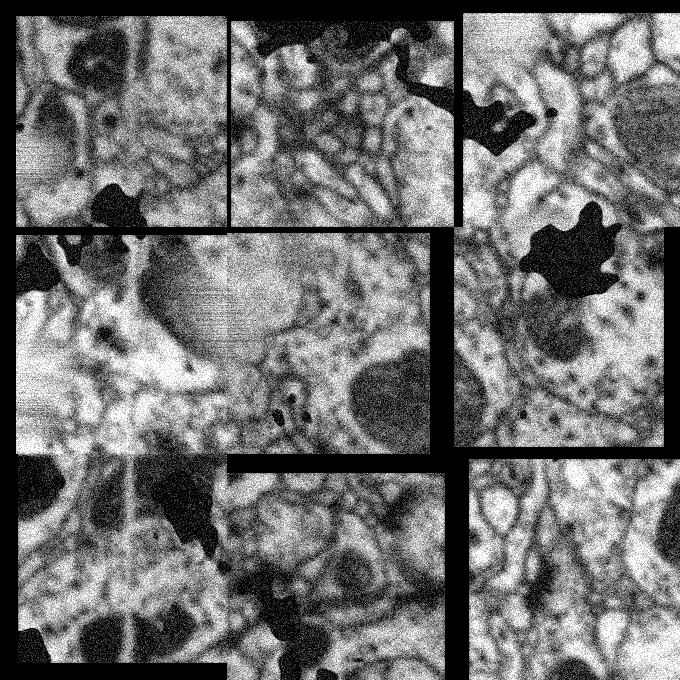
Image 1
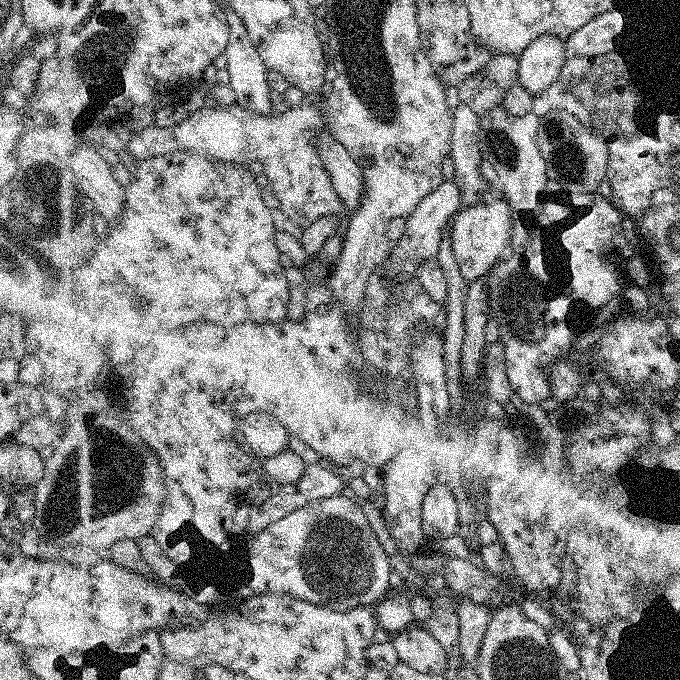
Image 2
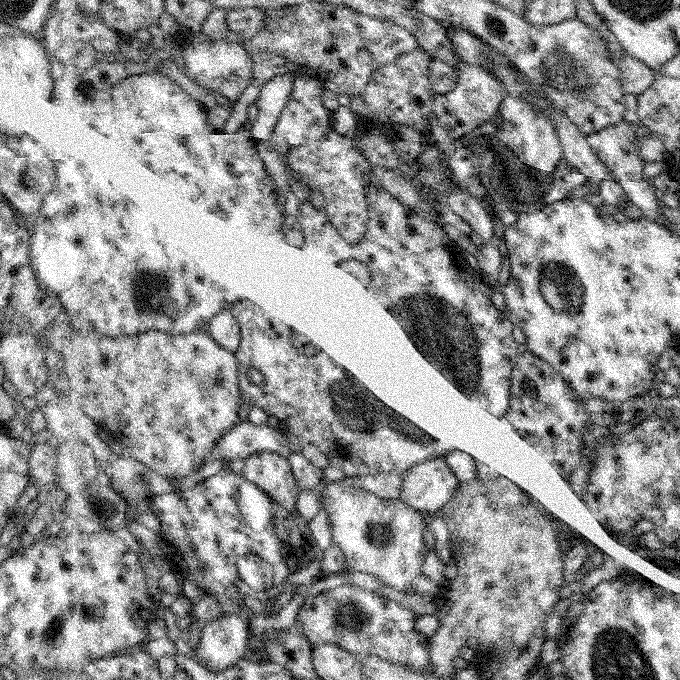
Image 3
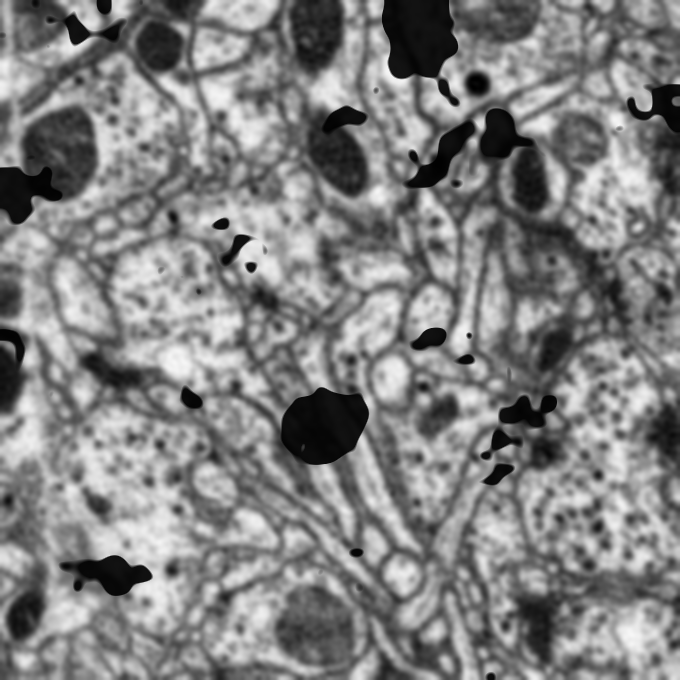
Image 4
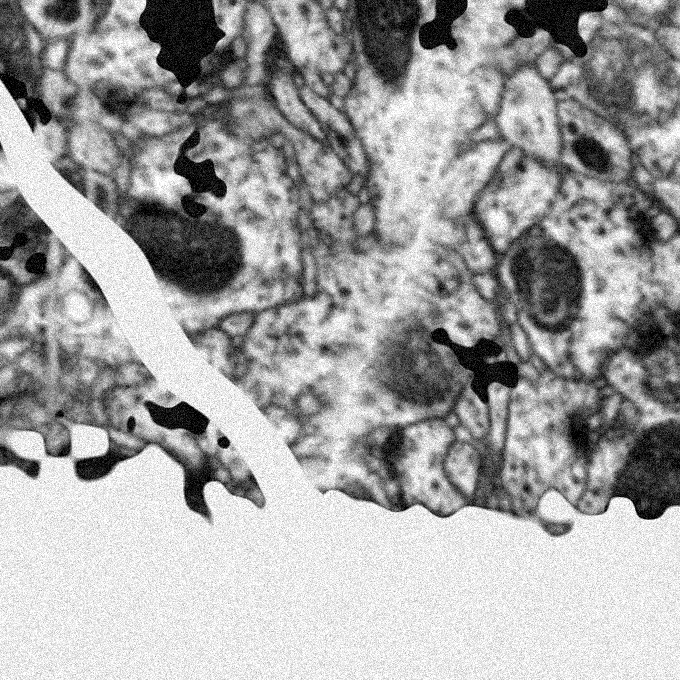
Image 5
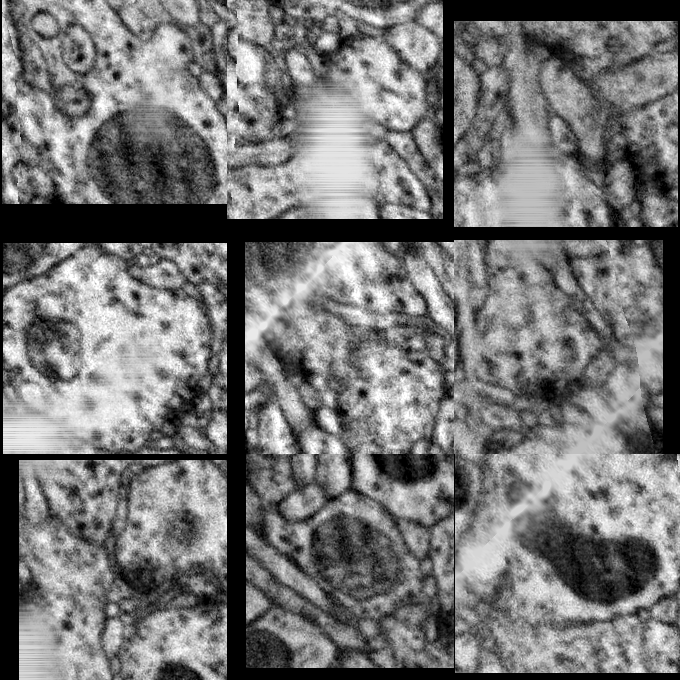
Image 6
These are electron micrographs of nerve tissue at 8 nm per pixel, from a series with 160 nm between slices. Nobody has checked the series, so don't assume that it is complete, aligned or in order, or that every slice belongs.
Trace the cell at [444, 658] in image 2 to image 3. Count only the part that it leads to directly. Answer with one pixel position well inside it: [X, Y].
[334, 666]

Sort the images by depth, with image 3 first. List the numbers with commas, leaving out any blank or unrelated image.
3, 6, 1, 5, 2, 4

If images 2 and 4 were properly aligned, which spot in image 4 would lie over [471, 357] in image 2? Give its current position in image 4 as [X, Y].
[445, 409]

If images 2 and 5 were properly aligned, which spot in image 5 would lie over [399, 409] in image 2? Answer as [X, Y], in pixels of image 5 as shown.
[436, 382]

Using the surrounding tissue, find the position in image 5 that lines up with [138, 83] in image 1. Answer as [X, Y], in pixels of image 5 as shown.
[90, 21]

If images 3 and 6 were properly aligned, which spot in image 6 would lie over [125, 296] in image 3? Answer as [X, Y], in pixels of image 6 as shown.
[558, 578]

